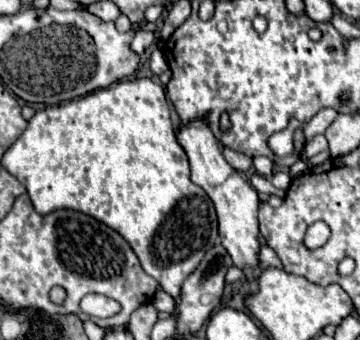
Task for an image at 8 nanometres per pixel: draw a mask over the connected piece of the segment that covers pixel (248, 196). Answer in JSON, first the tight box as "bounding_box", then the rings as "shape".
{"bounding_box":[178,120,260,282],"shape":[[[194,120],[192,124],[182,126],[178,132],[178,142],[188,154],[190,170],[192,170],[192,182],[204,188],[204,192],[214,202],[214,208],[218,212],[218,230],[222,246],[228,250],[232,262],[236,268],[240,268],[248,282],[258,280],[258,250],[260,250],[260,230],[258,230],[258,192],[254,186],[242,178],[222,156],[220,146],[216,138],[212,136],[210,128],[204,124],[204,120]]]}

